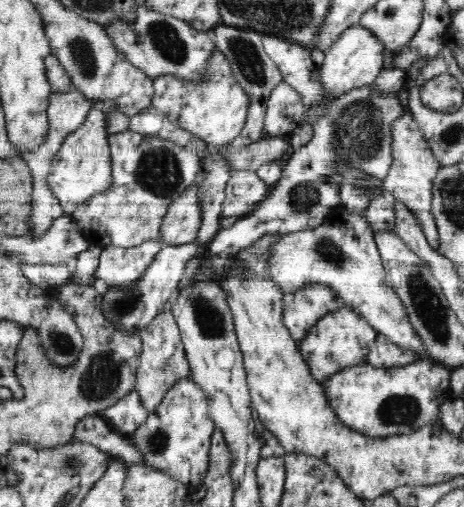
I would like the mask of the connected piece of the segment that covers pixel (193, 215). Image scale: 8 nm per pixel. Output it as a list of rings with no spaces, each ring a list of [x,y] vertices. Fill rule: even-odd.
[[[193,183],[169,206],[161,222],[159,239],[165,245],[184,245],[195,241],[201,228],[201,205],[199,189]]]

